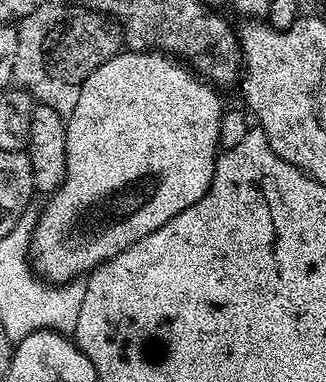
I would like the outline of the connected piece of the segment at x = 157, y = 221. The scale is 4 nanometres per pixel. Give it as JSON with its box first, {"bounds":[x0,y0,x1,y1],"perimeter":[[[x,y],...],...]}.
{"bounds":[30,50,226,285],"perimeter":[[[121,50],[114,58],[110,58],[110,62],[98,66],[98,70],[94,70],[94,74],[90,74],[90,78],[86,78],[80,85],[80,90],[78,106],[75,107],[72,114],[66,117],[68,126],[66,178],[59,190],[47,197],[48,205],[44,209],[42,207],[39,209],[36,229],[32,231],[32,251],[30,253],[32,267],[38,276],[58,285],[83,277],[100,264],[105,264],[110,258],[122,254],[122,250],[134,246],[134,242],[146,238],[146,234],[158,230],[163,224],[170,222],[170,218],[182,214],[182,210],[194,206],[194,202],[198,202],[206,195],[214,178],[218,149],[221,147],[221,121],[226,113],[225,106],[220,105],[221,93],[213,85],[209,84],[207,80],[201,80],[179,59],[162,52]]]}

